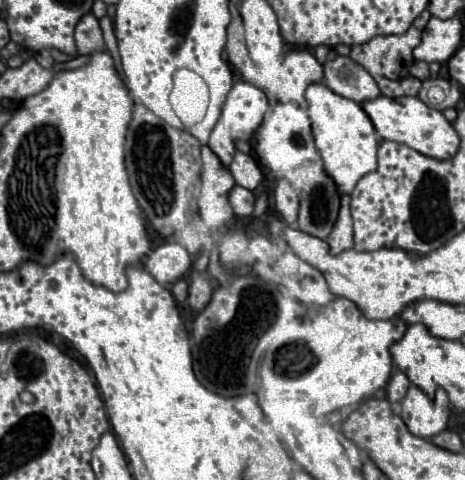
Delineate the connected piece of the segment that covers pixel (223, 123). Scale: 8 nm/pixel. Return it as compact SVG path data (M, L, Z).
M236 82L224 102L222 114L218 124L214 126L210 140L208 140L208 148L220 158L222 166L228 168L232 158L234 158L234 142L236 140L250 140L250 134L254 134L254 126L258 126L258 122L262 122L262 114L268 110L268 100L266 94L262 90L258 90L256 86L248 84L248 82Z

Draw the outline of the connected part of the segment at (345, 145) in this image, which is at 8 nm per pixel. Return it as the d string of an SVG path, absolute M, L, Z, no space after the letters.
M312 84L306 90L306 100L308 100L308 114L310 114L310 122L312 122L314 140L316 140L316 150L322 158L326 174L334 180L338 194L340 194L338 220L336 220L330 236L326 238L332 254L340 254L354 246L354 232L352 232L352 218L350 218L350 194L352 194L354 186L358 184L358 180L364 174L376 170L376 166L378 166L376 164L378 134L360 104L334 94L324 84Z

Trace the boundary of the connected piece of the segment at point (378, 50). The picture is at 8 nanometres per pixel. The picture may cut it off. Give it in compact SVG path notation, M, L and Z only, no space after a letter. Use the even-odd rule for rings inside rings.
M424 10L404 34L376 36L366 44L352 46L350 58L362 64L376 80L380 76L390 80L402 80L410 76L410 66L414 62L412 50L418 46L428 18L430 12Z

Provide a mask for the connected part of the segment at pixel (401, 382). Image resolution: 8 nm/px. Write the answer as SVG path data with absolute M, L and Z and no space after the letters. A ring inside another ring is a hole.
M396 370L396 372L392 374L388 386L386 386L388 400L390 400L390 402L402 402L402 398L404 398L406 392L408 392L408 386L410 386L410 380L406 378L406 374L400 372L400 370Z

